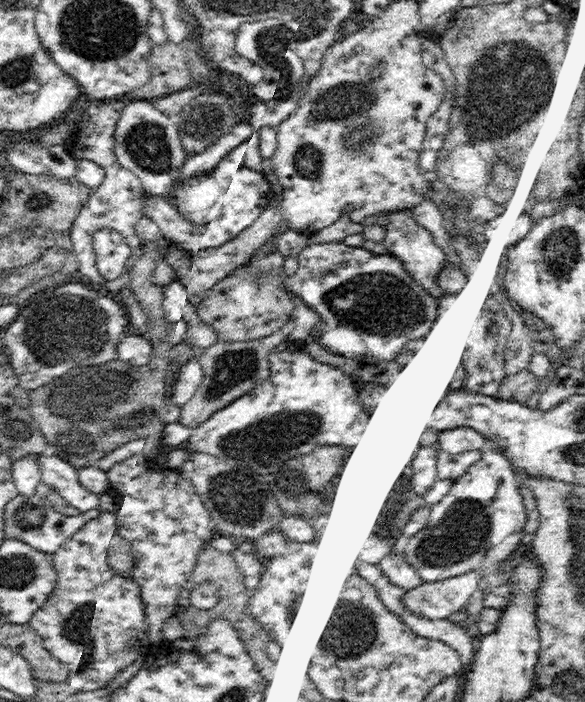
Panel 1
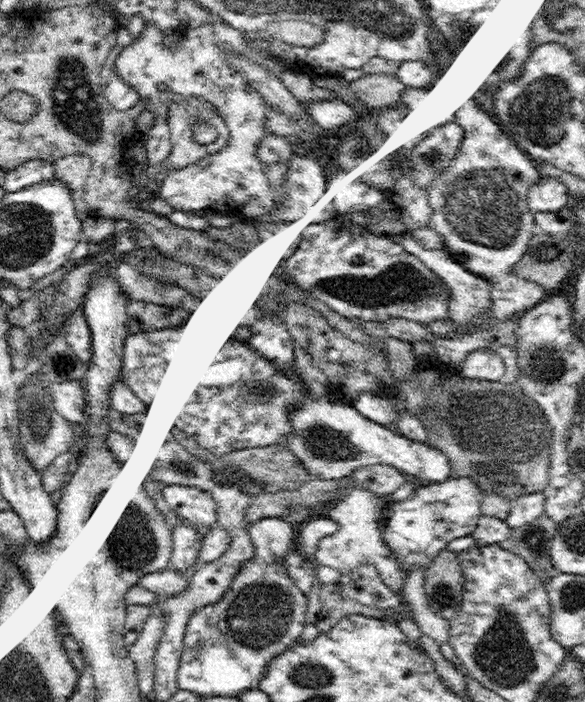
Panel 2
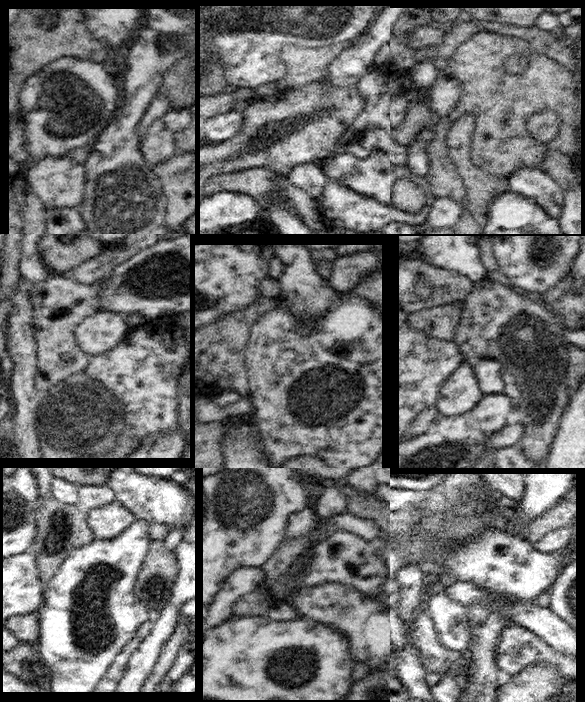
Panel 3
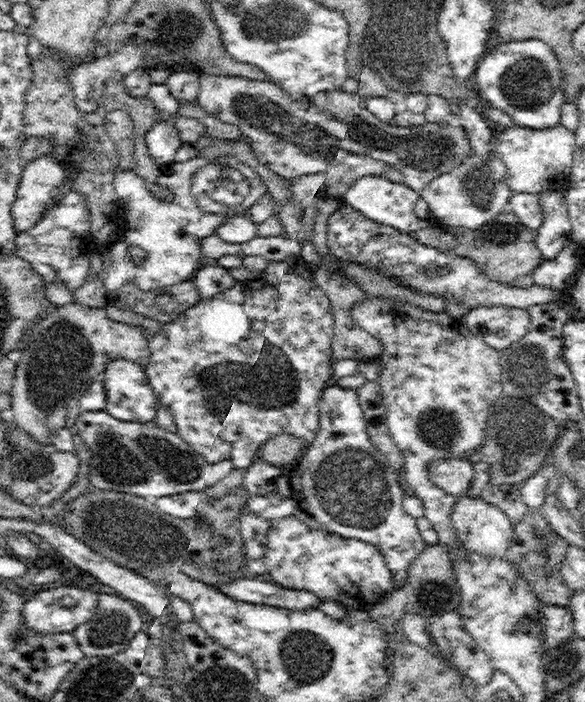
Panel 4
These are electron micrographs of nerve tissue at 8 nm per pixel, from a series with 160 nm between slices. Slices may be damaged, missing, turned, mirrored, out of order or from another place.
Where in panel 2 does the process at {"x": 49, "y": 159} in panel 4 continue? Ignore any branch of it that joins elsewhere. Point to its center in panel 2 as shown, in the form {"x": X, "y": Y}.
{"x": 34, "y": 171}

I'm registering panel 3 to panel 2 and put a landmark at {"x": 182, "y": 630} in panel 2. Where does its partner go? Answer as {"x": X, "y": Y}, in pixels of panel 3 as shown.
{"x": 401, "y": 628}

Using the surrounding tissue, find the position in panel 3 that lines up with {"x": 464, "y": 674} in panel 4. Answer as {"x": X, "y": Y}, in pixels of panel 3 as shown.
{"x": 128, "y": 677}

